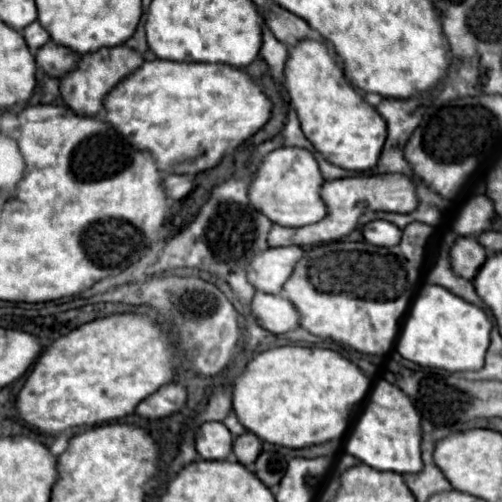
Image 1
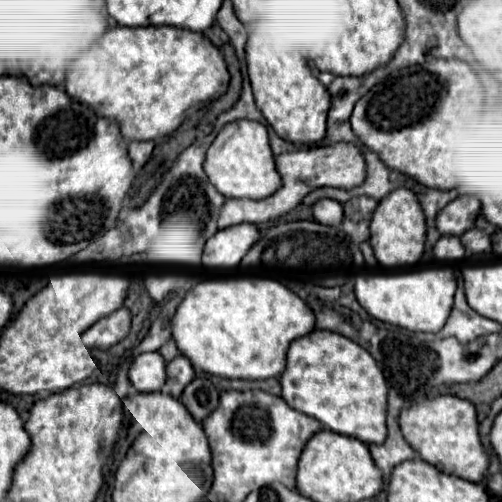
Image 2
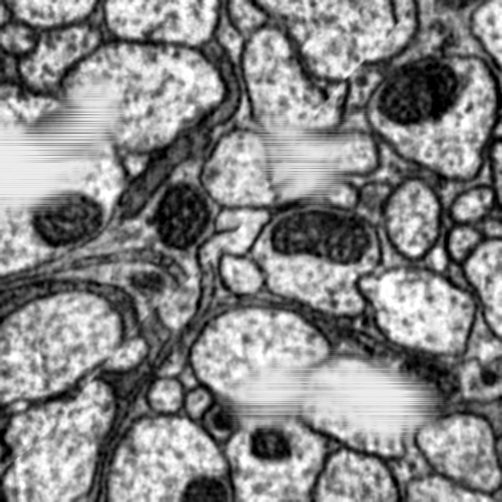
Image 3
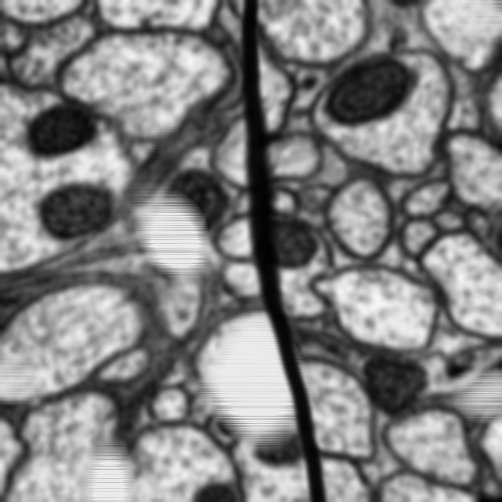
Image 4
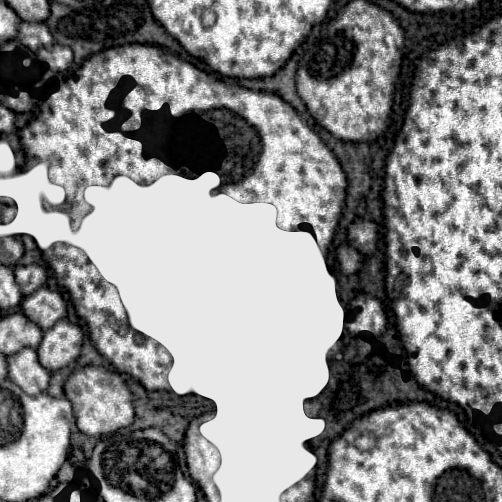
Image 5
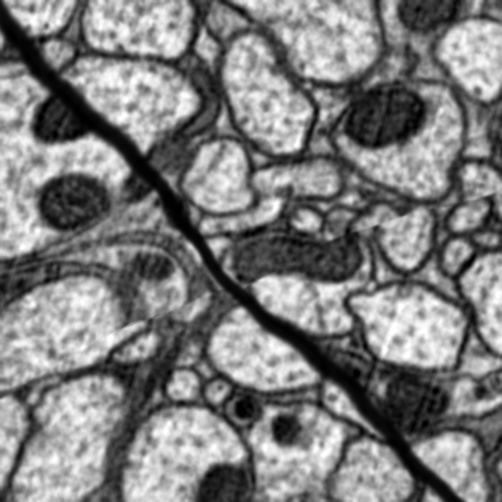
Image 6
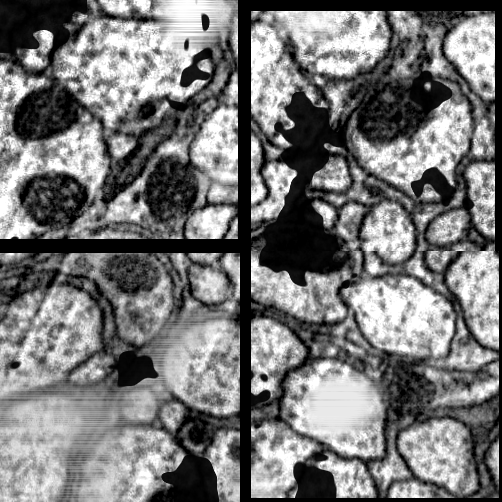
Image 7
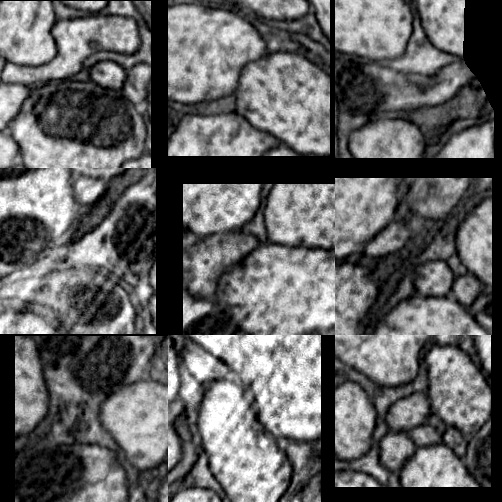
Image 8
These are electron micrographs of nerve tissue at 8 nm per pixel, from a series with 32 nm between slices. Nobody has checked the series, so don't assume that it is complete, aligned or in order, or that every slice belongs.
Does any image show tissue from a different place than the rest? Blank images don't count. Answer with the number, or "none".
5

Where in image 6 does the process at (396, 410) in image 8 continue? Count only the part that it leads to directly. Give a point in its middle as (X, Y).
(470, 217)

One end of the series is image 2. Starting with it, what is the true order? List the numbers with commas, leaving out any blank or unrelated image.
2, 4, 3, 6, 1, 7, 8

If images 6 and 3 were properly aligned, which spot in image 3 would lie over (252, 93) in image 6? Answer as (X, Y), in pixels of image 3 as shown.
(269, 86)

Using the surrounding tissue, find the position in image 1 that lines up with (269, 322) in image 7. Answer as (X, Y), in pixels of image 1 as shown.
(326, 354)

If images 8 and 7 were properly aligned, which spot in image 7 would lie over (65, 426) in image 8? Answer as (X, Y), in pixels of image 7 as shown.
(406, 60)

